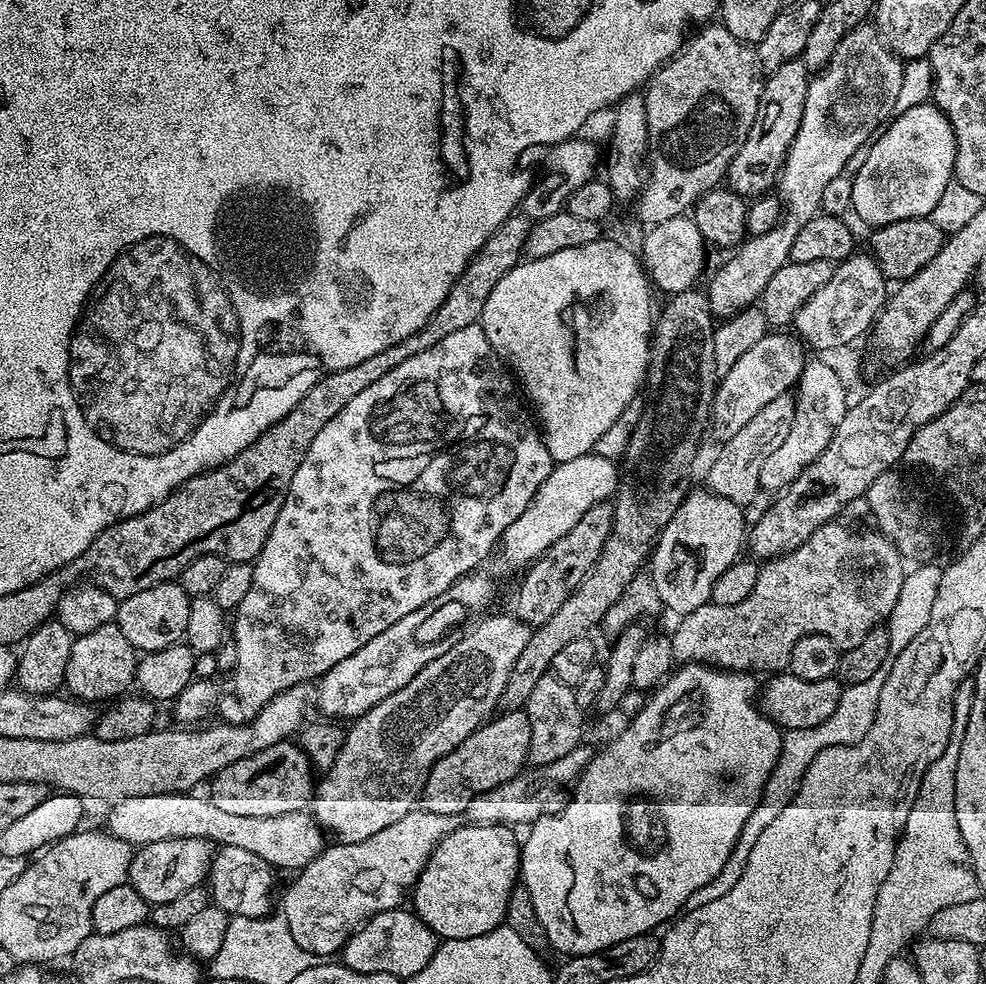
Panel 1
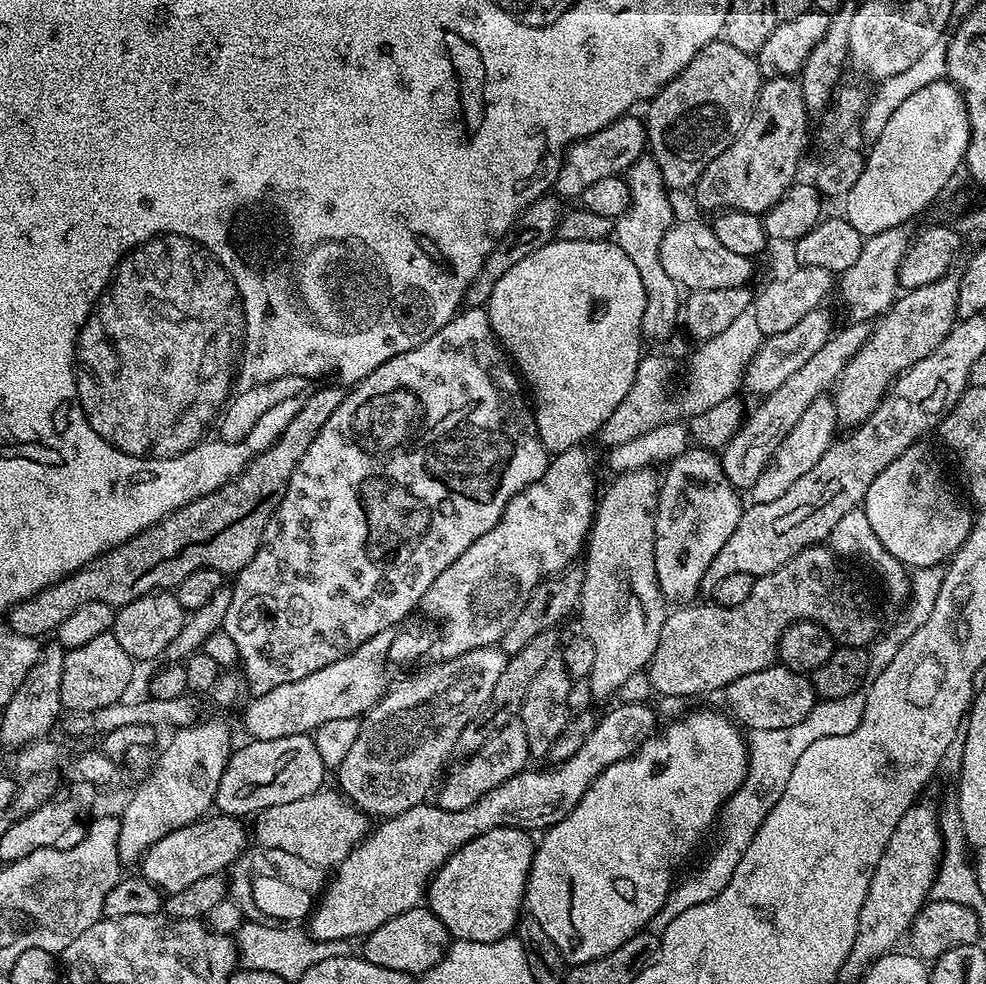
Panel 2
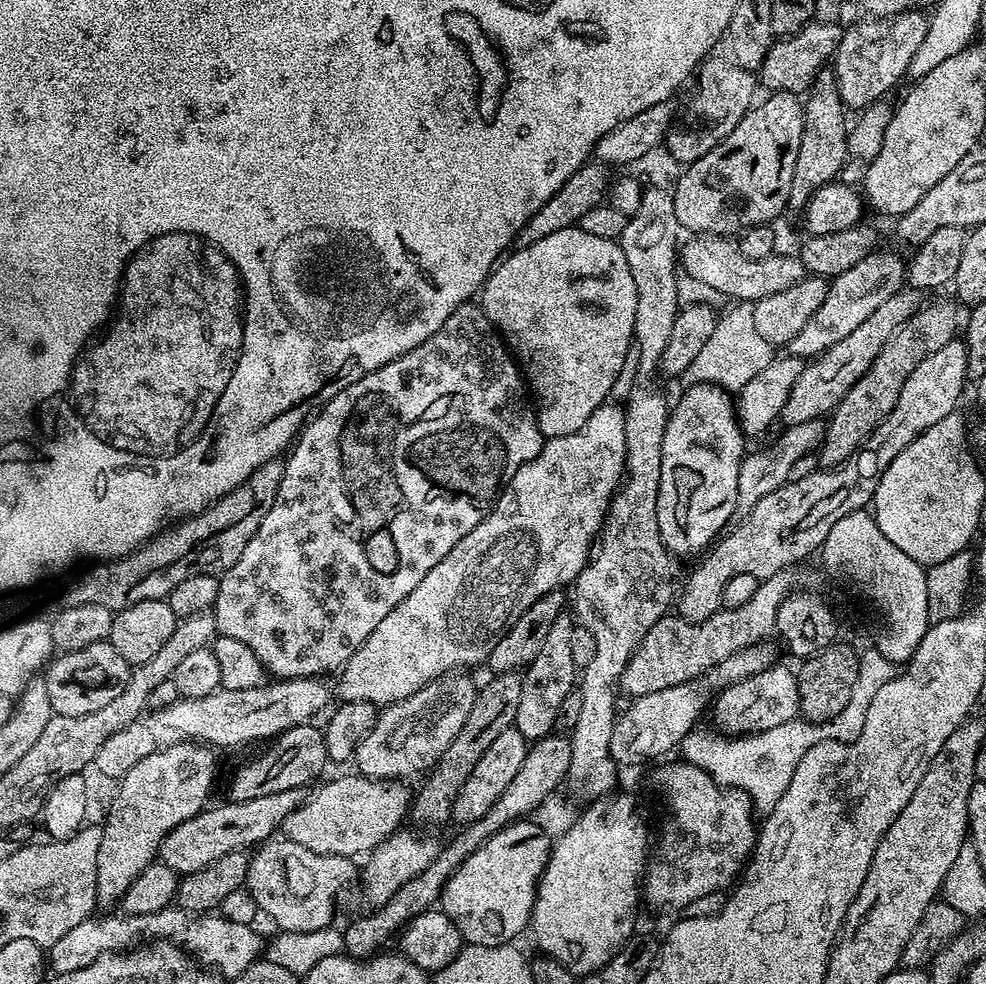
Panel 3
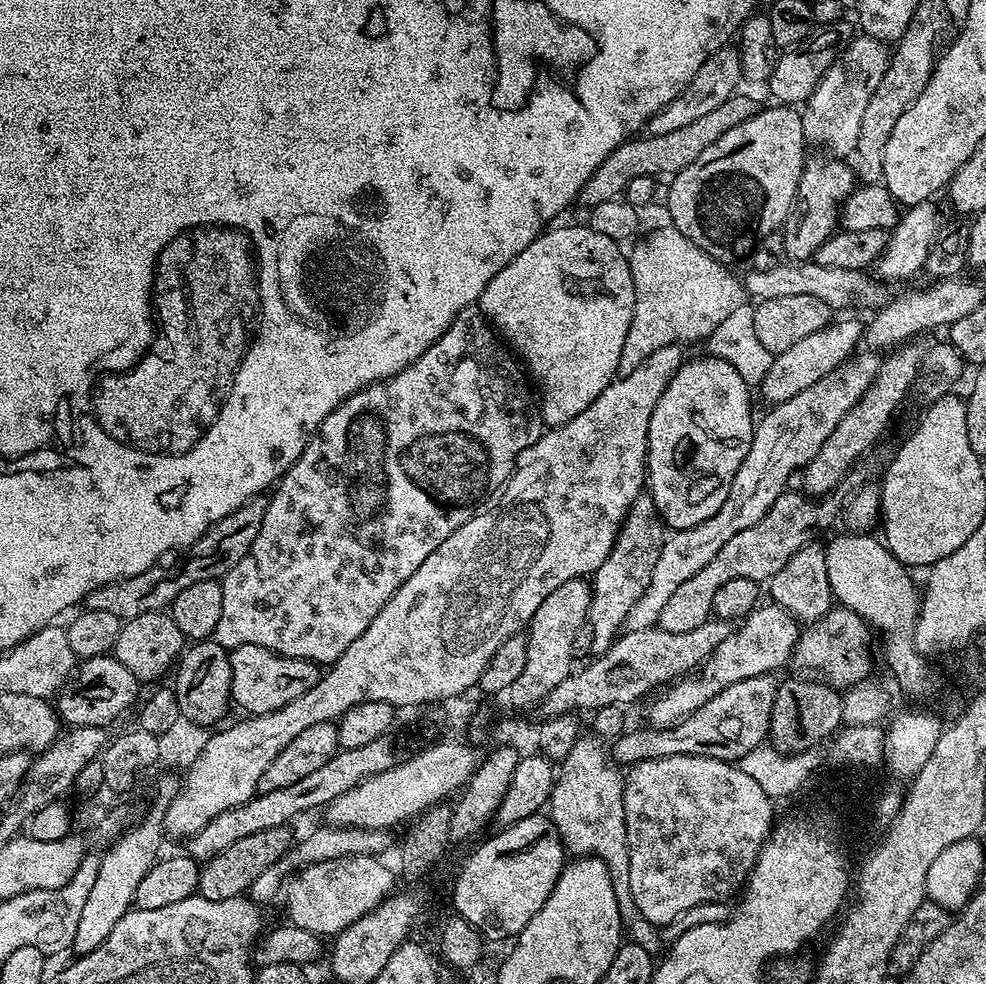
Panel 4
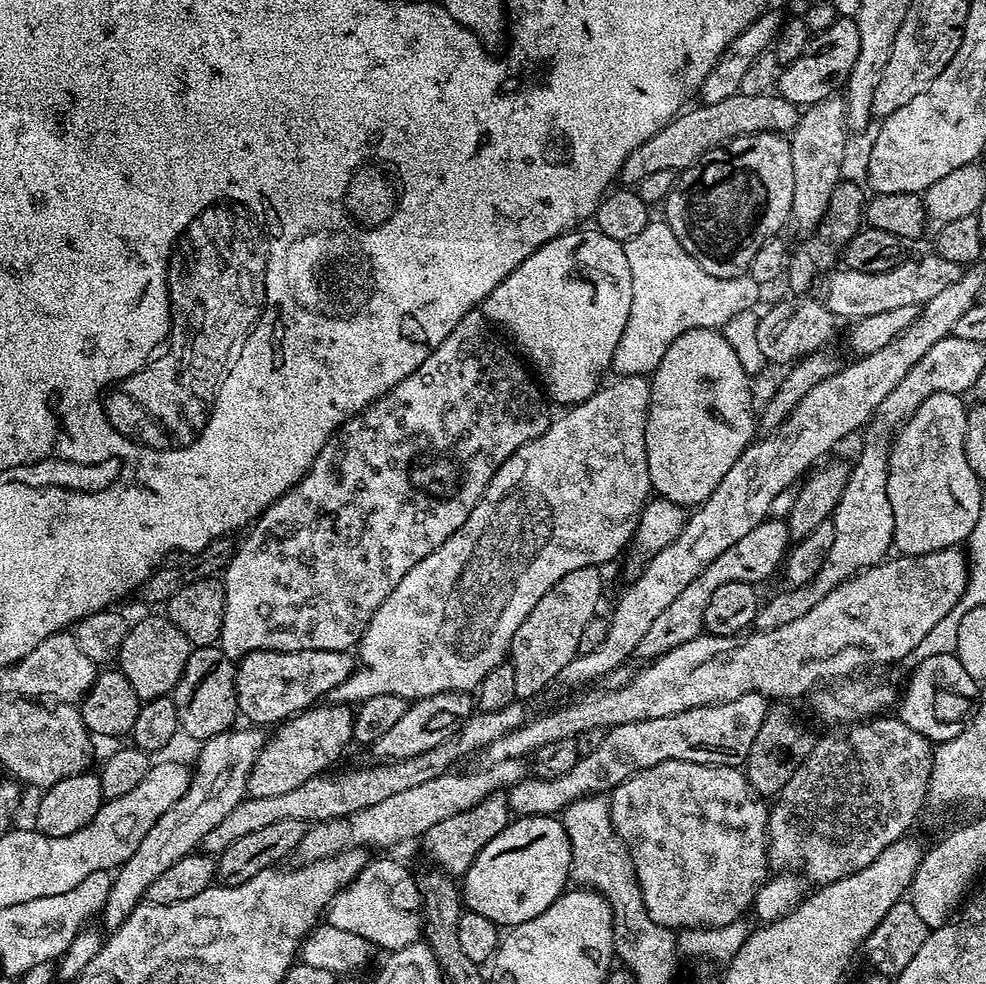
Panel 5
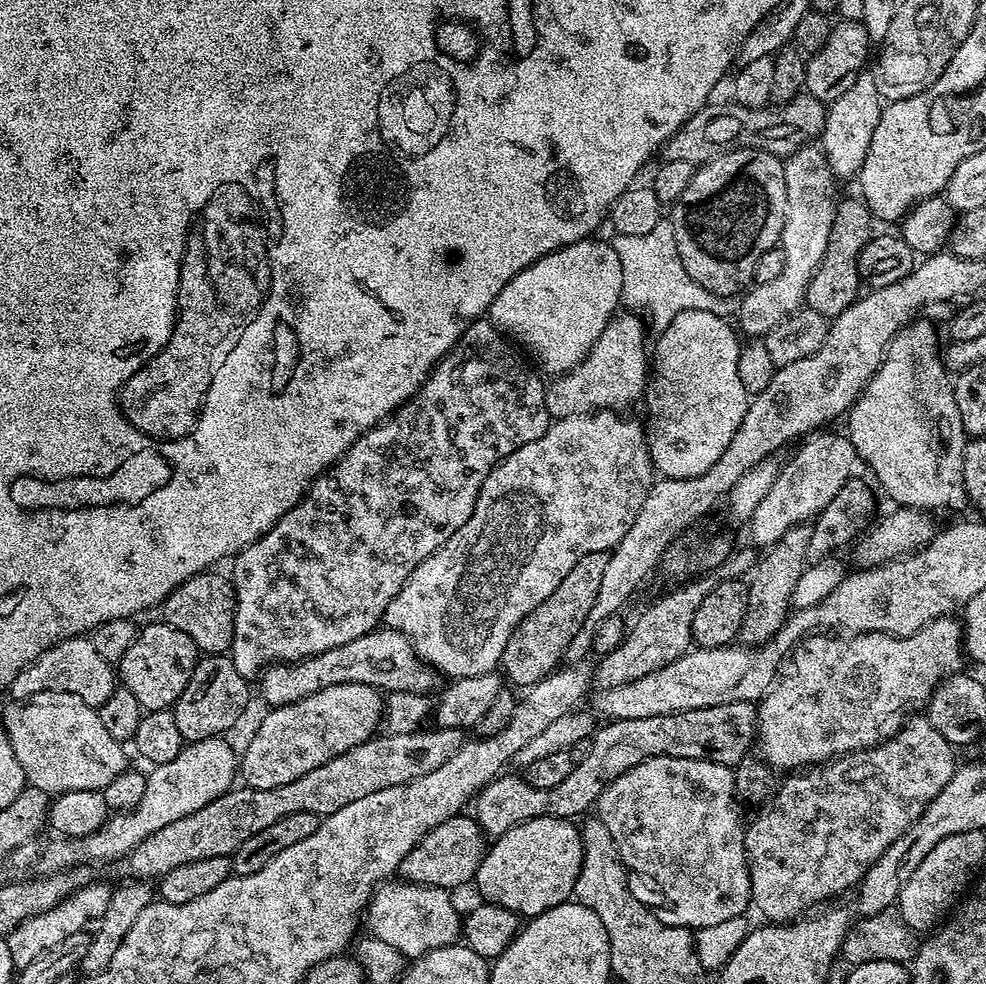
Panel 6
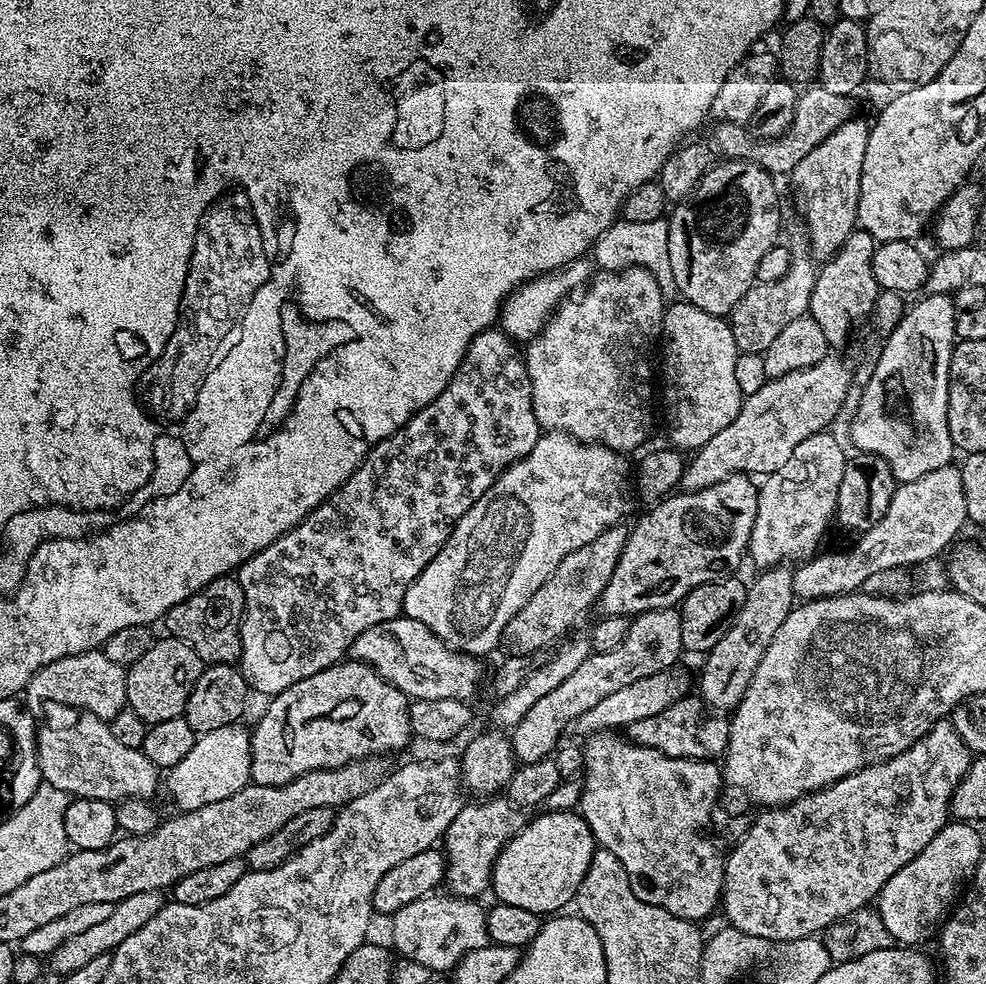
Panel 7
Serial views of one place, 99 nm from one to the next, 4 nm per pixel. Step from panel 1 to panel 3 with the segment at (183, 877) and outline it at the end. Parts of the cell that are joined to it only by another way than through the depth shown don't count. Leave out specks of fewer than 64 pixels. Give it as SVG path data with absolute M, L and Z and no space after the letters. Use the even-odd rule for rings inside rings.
M295 788L280 790L278 794L266 794L263 798L250 798L246 802L234 800L223 802L217 808L205 807L166 834L160 846L159 859L181 877L194 874L210 866L210 862L218 862L218 858L226 854L252 850L265 840L273 839L283 829L286 818L290 818L290 814L301 808L308 798L309 793L305 789Z

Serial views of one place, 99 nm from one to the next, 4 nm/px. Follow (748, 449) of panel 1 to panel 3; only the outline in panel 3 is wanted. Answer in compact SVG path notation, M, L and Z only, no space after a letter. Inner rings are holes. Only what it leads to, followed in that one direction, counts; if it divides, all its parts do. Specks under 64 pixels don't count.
M901 290L896 292L870 318L866 318L847 338L842 338L842 342L834 342L830 350L826 350L820 356L809 359L804 365L804 369L798 375L793 388L786 398L786 404L782 406L779 419L785 425L801 424L810 420L820 420L827 417L838 406L838 402L870 370L874 358L890 342L890 338L901 328L904 323L912 317L915 312L922 307L921 293L916 290Z

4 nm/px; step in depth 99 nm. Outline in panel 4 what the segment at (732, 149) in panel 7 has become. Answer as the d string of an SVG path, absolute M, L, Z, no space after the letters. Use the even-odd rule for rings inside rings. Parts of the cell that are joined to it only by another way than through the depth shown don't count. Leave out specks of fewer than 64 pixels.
M737 94L731 96L726 102L722 102L722 106L710 110L710 114L705 114L702 118L697 118L695 122L690 122L678 130L670 130L670 134L657 136L644 134L639 138L625 140L604 159L602 166L598 166L594 174L590 174L590 178L580 191L579 203L584 203L585 209L590 210L598 206L598 202L623 197L626 186L630 186L630 178L643 176L661 178L660 176L667 177L669 174L680 172L686 166L693 164L702 154L702 150L706 150L706 146L714 146L714 142L718 142L718 138L726 134L726 130L746 122L746 118L750 118L757 110L758 104L755 104L750 97Z

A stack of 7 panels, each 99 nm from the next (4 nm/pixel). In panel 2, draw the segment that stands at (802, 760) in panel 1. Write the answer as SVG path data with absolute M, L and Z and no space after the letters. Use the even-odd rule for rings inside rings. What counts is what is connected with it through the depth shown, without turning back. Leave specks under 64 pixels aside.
M855 695L838 698L837 700L821 699L806 714L798 726L790 726L782 730L749 731L746 736L748 746L748 772L744 781L727 804L724 805L718 816L718 829L720 828L720 842L716 850L709 854L708 861L697 870L693 876L688 876L684 881L677 883L669 892L662 910L650 918L647 931L654 933L658 938L663 936L666 926L678 914L690 910L690 906L702 906L702 902L710 902L726 890L726 882L730 882L730 874L734 874L734 866L742 858L746 846L758 834L758 826L766 822L766 814L774 810L774 802L782 798L782 790L786 790L786 782L790 772L794 770L794 762L804 753L806 746L818 742L818 738L830 738L838 734L850 734L858 726L862 718L863 703L858 702Z

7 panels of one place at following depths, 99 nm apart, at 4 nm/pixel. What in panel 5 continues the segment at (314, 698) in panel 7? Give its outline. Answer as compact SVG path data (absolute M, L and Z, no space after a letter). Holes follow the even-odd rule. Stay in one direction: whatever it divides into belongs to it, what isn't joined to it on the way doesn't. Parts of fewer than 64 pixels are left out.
M320 702L296 716L289 716L273 731L277 731L273 736L265 739L248 775L248 796L274 798L302 786L302 782L310 778L327 773L348 744L353 743L353 715L353 709L347 704Z

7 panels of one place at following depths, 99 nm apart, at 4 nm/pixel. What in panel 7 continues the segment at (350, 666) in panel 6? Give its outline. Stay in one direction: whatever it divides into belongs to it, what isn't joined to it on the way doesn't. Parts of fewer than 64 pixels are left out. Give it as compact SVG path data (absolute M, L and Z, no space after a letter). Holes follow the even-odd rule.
M403 614L362 630L354 638L350 656L372 667L386 682L402 690L409 701L454 698L468 702L486 680L485 661L481 657L448 648L425 624Z

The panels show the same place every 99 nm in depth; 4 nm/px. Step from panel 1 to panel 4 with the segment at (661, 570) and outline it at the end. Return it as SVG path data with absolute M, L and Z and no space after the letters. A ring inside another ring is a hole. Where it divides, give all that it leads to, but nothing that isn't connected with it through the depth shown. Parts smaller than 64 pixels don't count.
M704 354L697 360L685 359L684 363L680 365L680 369L674 374L674 378L670 378L666 390L662 390L662 398L658 398L658 406L654 406L654 414L650 418L646 488L654 498L657 510L660 511L660 519L669 529L698 526L698 522L706 522L706 518L714 518L714 514L718 514L718 510L722 510L722 502L726 502L726 494L730 494L730 482L734 482L734 474L738 474L738 466L742 466L742 458L746 458L746 454L750 454L754 416L752 420L752 396L748 391L750 391L750 385L743 380L742 375L734 366L711 354Z

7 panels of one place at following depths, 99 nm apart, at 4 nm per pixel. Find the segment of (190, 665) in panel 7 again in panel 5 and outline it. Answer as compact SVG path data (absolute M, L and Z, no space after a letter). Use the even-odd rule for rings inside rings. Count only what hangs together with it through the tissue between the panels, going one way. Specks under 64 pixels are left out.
M167 615L148 616L129 627L120 647L118 671L128 679L130 686L134 686L134 694L138 694L141 702L166 696L175 692L193 647L186 634L168 621Z

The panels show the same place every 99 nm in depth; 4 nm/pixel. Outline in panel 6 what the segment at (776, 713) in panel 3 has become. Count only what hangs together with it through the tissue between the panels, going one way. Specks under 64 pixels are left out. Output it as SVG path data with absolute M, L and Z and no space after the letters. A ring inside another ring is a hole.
M730 702L722 706L706 706L702 710L686 710L678 714L662 714L650 718L626 718L601 723L592 733L590 755L583 762L573 764L566 779L558 786L538 788L530 786L523 775L501 774L481 789L474 800L474 819L480 823L485 837L506 834L519 824L539 816L553 816L563 820L583 817L584 811L595 805L602 790L614 778L626 774L634 766L650 758L694 758L735 766L749 755L756 739L756 709L752 702Z

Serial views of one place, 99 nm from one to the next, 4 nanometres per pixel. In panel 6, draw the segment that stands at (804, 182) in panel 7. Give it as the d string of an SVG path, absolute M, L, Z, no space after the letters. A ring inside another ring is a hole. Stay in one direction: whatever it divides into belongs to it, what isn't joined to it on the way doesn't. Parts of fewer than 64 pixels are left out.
M872 70L860 72L854 86L850 86L850 90L842 94L842 98L833 100L827 105L822 147L828 156L833 177L855 177L859 173L866 158L866 150L870 150L870 138L874 138L874 129L878 127L878 118L884 110L885 105L878 90L876 73Z

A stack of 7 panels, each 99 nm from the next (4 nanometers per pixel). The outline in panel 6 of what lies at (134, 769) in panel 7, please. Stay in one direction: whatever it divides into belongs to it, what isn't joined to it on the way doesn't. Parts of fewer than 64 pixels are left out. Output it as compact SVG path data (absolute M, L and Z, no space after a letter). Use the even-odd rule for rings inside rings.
M36 692L23 702L8 702L2 726L14 750L14 758L18 758L18 766L22 766L25 781L49 794L99 792L129 767L125 745L110 738L106 726L102 726L99 711L82 702L78 694Z

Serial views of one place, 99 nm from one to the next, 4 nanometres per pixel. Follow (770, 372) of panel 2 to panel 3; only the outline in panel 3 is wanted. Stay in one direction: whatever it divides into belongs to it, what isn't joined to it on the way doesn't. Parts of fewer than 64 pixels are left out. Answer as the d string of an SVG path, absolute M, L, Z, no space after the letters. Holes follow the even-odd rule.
M877 250L867 256L858 266L846 270L846 274L838 274L831 277L826 299L822 306L818 306L814 318L802 326L802 331L786 346L787 351L796 357L815 358L820 356L834 342L842 342L863 320L870 318L886 298L890 298L896 292L901 291L906 284L906 260L905 257L887 256L883 250Z

